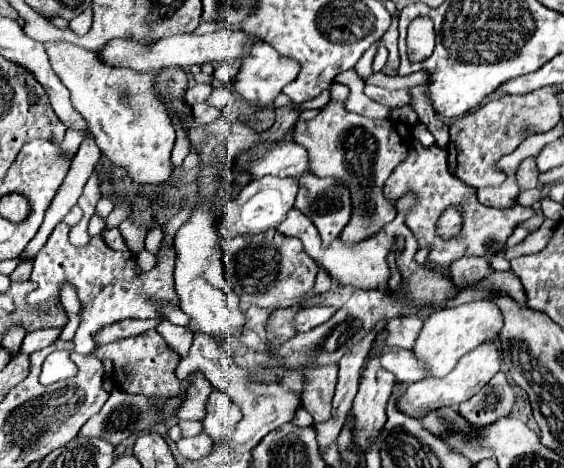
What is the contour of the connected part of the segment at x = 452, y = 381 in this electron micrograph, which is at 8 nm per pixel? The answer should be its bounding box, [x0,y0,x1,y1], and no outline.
[398,342,502,418]

